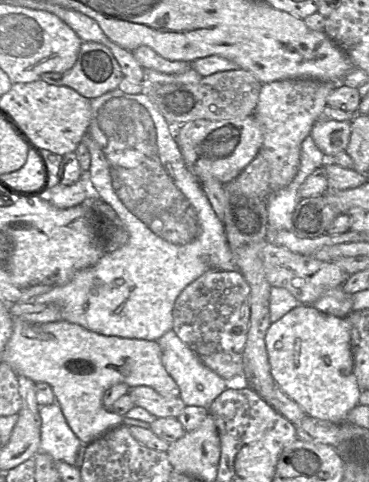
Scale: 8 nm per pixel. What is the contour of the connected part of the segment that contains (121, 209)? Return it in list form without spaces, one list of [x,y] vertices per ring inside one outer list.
[[[116,88],[112,91],[109,91],[107,93],[101,95],[100,97],[90,99],[90,103],[91,103],[91,120],[90,120],[88,130],[85,133],[84,138],[83,138],[83,143],[85,143],[85,145],[87,146],[88,150],[90,152],[90,155],[91,155],[91,163],[90,163],[90,168],[88,170],[88,175],[89,175],[92,185],[94,186],[94,188],[97,191],[97,196],[100,197],[100,199],[103,200],[104,202],[108,203],[116,212],[121,225],[123,226],[123,228],[126,231],[127,241],[125,244],[123,244],[122,246],[120,246],[119,248],[117,248],[113,251],[106,251],[106,253],[101,257],[101,259],[95,265],[79,271],[78,273],[76,273],[74,275],[74,277],[68,283],[61,285],[61,286],[53,287],[50,291],[48,291],[46,293],[35,296],[26,302],[19,302],[19,303],[29,303],[32,305],[37,305],[37,304],[56,305],[59,307],[59,309],[61,311],[61,320],[64,320],[64,321],[67,321],[70,323],[74,323],[74,324],[78,324],[80,326],[84,327],[85,329],[99,333],[101,335],[157,341],[157,339],[159,339],[167,331],[173,329],[172,313],[173,313],[174,303],[175,303],[177,297],[179,296],[179,294],[188,284],[190,284],[191,282],[196,280],[199,276],[201,276],[203,273],[205,273],[208,270],[237,271],[238,269],[236,269],[235,260],[234,260],[232,251],[230,250],[229,245],[228,245],[223,222],[221,221],[221,219],[218,218],[218,216],[214,212],[213,207],[212,207],[209,199],[207,198],[205,192],[203,191],[199,180],[187,168],[187,166],[184,162],[183,156],[181,154],[181,151],[179,149],[179,146],[177,145],[175,137],[174,137],[174,128],[165,120],[165,118],[162,116],[162,114],[159,112],[159,110],[155,107],[155,105],[153,104],[153,102],[149,98],[149,96],[146,94],[143,94],[143,93],[127,94],[127,93],[124,93],[123,91],[121,91],[120,89]]]

